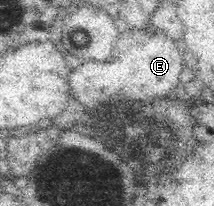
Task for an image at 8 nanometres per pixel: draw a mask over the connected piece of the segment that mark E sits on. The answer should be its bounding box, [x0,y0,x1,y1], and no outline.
[68,29,191,109]

